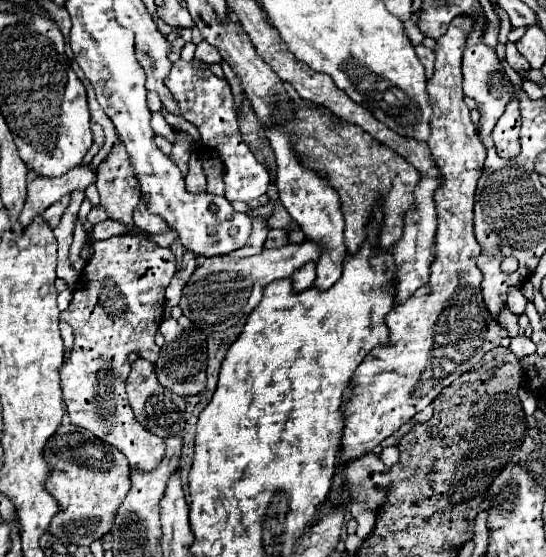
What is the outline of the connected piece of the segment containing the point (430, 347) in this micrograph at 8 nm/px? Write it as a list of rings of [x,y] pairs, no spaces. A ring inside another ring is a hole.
[[[469,17],[453,19],[447,33],[437,41],[435,75],[427,81],[429,103],[433,107],[431,137],[427,145],[443,177],[433,193],[437,237],[435,259],[431,261],[431,281],[425,289],[417,289],[405,303],[395,305],[387,313],[385,325],[389,329],[389,345],[381,345],[369,353],[345,391],[345,403],[341,405],[341,467],[345,461],[353,461],[353,457],[373,451],[375,445],[391,437],[507,335],[507,331],[485,311],[479,287],[481,271],[475,265],[481,249],[473,235],[473,197],[483,173],[485,147],[469,117],[469,107],[463,101],[461,89],[461,57],[471,23]]]

